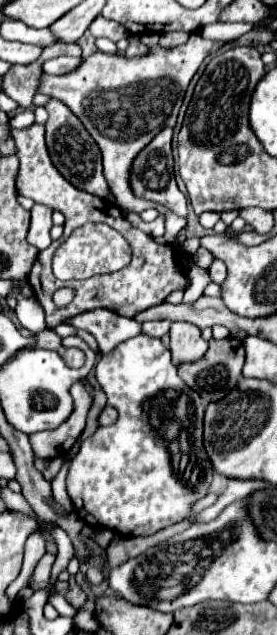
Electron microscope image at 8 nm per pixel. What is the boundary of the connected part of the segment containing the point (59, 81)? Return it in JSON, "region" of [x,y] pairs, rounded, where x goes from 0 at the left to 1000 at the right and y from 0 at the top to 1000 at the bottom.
{"region":[[[523,54],[516,66],[545,76],[531,88],[458,91],[437,85],[372,85],[343,82],[321,91],[300,91],[300,101],[227,120],[155,120],[148,123],[148,148],[177,148],[184,154],[220,157],[314,202],[372,243],[372,274],[379,283],[444,334],[516,334],[531,328],[574,328],[596,337],[596,378],[625,381],[646,362],[675,353],[668,343],[632,340],[610,331],[588,331],[574,321],[552,321],[523,312],[495,312],[480,306],[466,277],[473,261],[495,243],[567,214],[588,202],[639,195],[639,180],[661,164],[668,142],[733,101],[733,94],[783,82],[805,66],[740,63],[718,54],[690,54],[690,60],[639,76],[581,76],[552,66],[552,54]]]}

